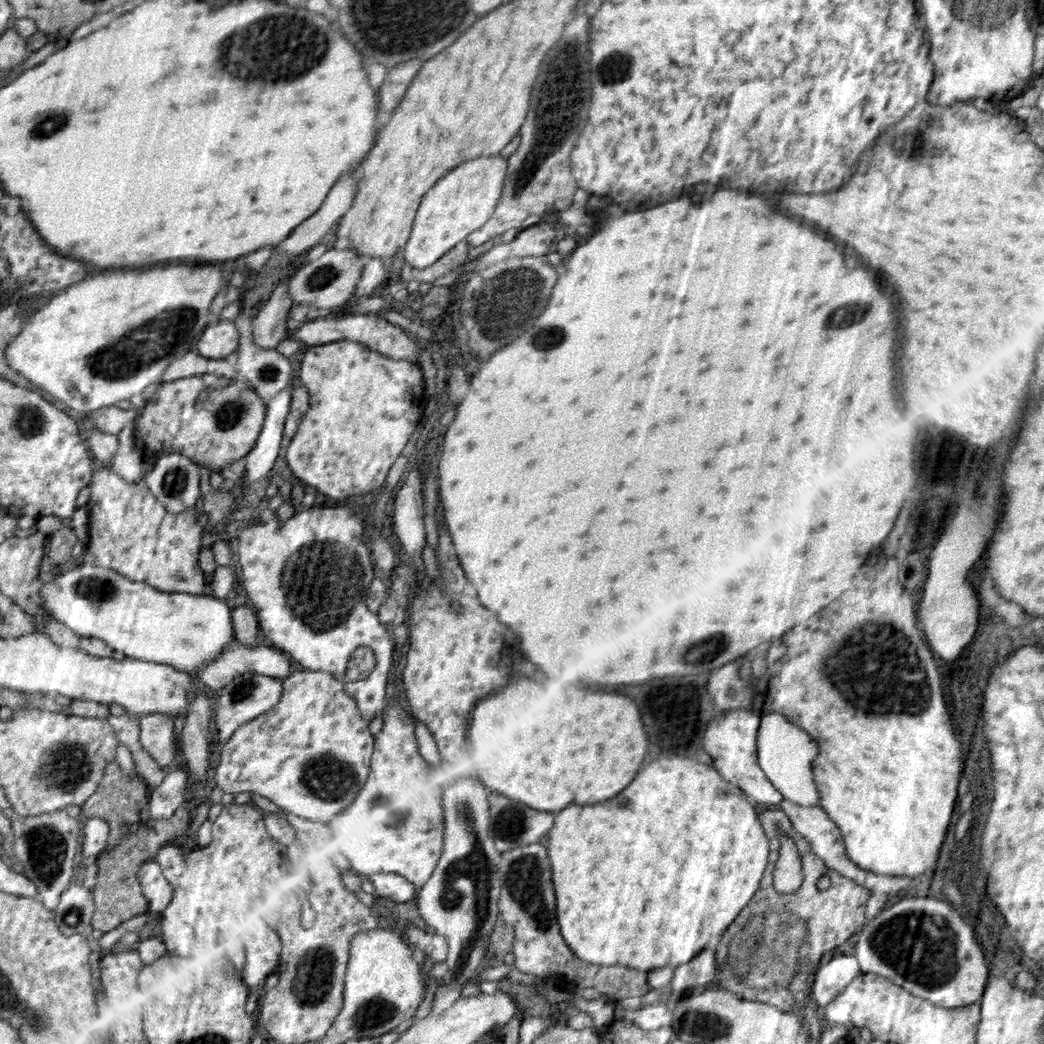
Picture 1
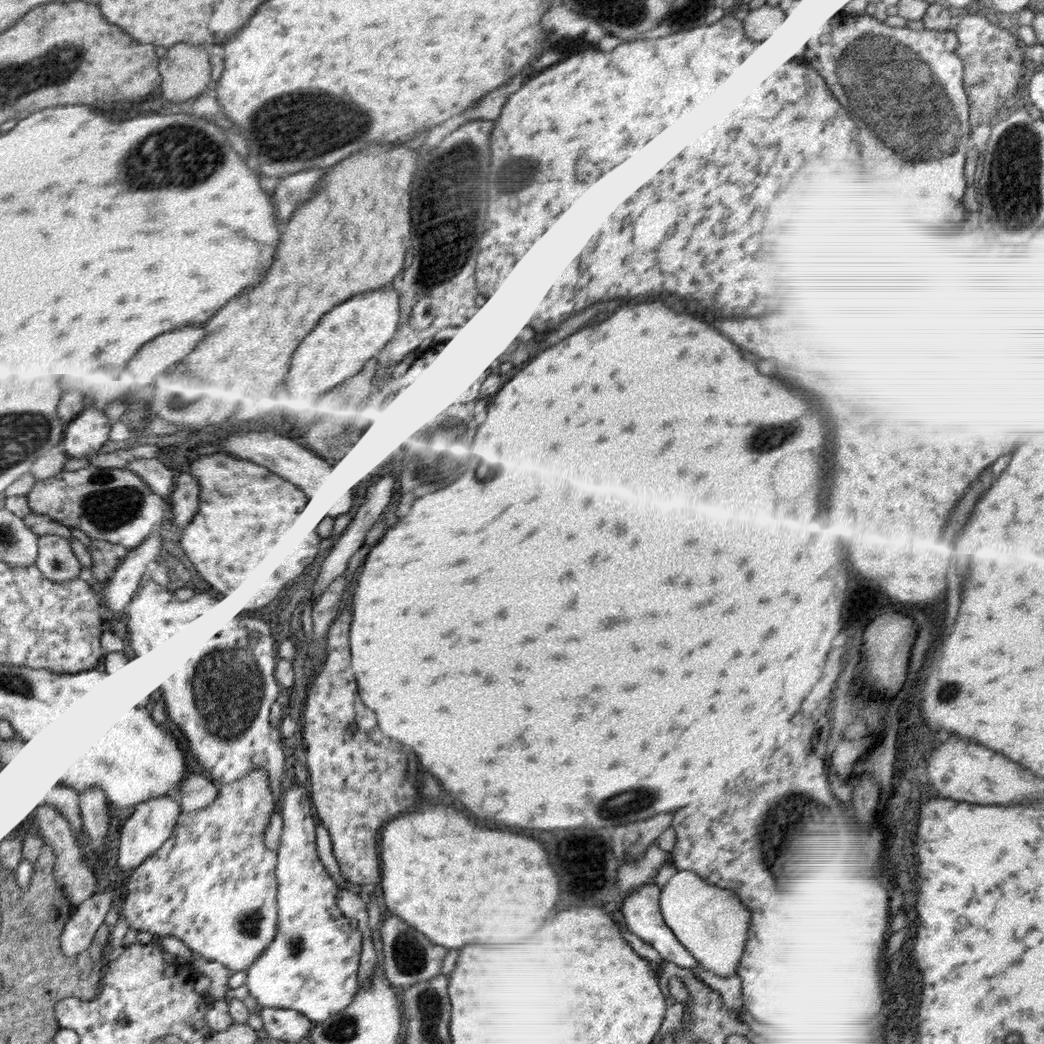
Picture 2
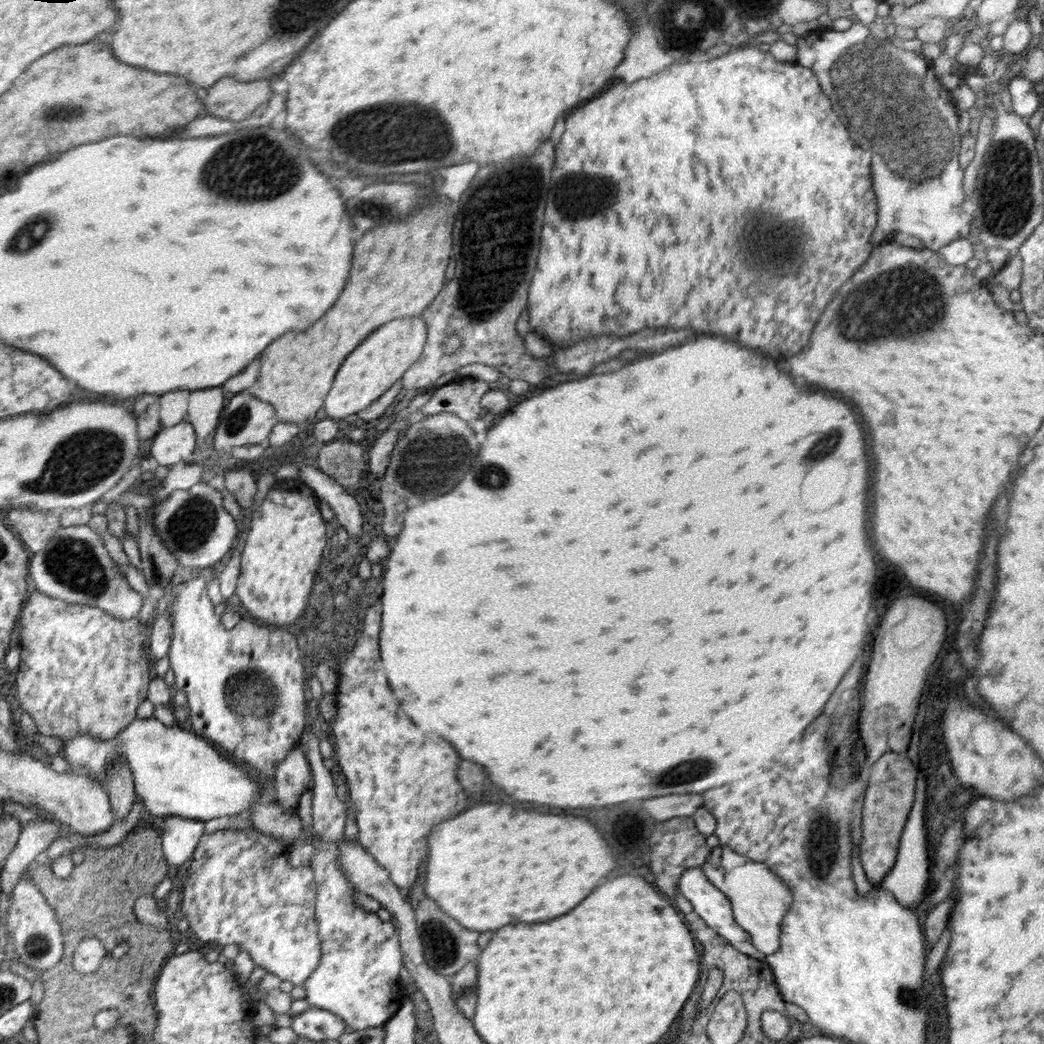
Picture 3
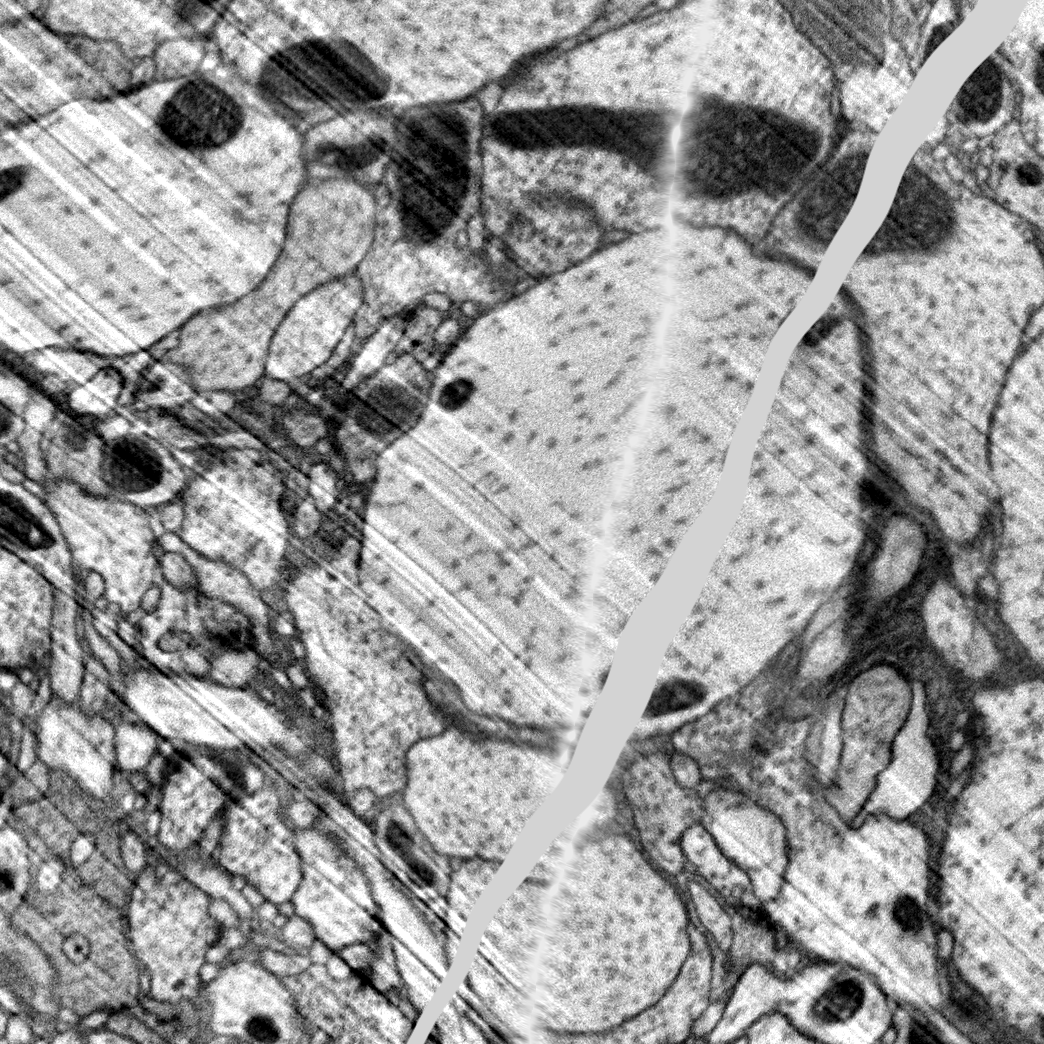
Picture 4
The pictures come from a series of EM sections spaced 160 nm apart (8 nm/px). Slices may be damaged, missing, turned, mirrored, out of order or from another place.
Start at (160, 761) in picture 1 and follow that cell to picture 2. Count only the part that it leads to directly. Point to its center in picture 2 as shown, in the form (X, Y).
(79, 883)

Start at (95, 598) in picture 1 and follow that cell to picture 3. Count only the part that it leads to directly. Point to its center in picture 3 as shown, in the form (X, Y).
(172, 772)

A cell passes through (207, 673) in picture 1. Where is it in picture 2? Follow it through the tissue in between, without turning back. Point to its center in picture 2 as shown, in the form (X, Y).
(196, 793)

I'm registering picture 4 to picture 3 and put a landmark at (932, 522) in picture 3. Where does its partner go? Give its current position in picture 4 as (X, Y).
(915, 432)

